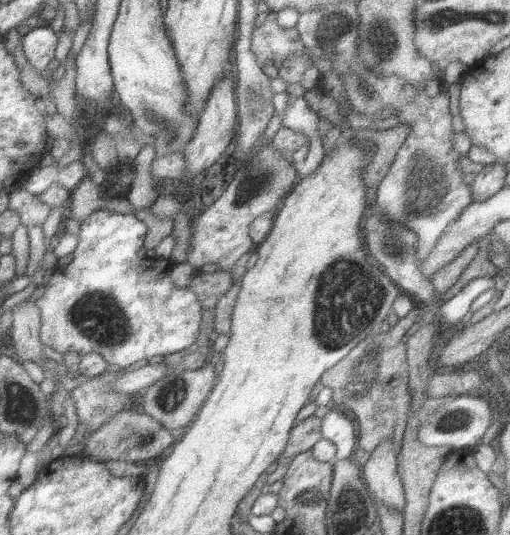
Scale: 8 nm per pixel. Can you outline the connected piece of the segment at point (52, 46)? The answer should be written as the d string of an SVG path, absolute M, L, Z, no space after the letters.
M37 27L23 37L23 51L27 61L41 73L55 59L59 35L51 27Z

